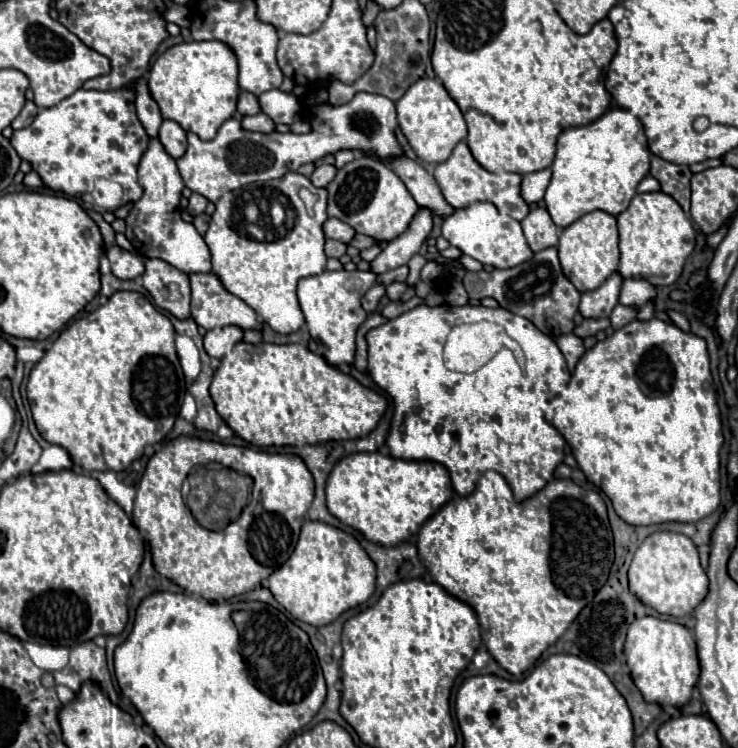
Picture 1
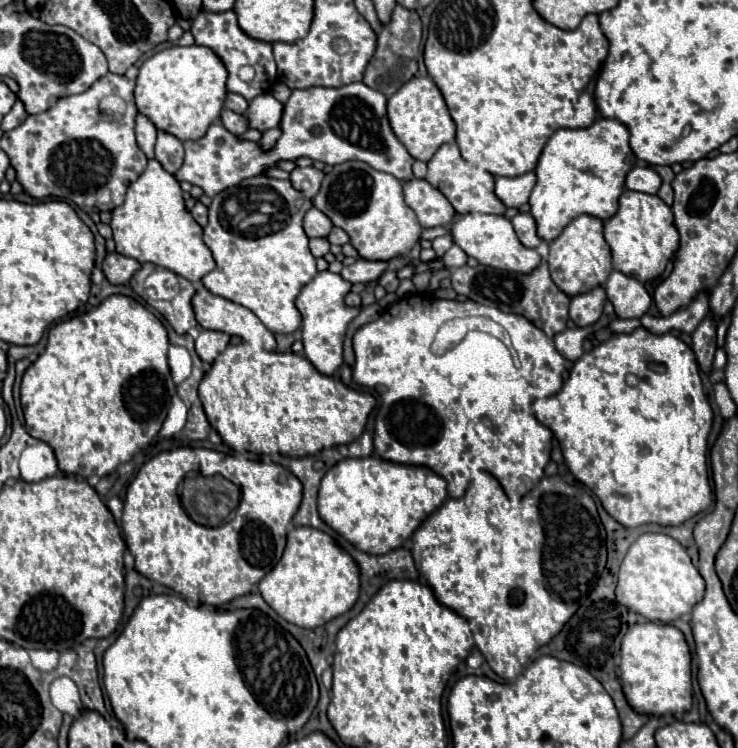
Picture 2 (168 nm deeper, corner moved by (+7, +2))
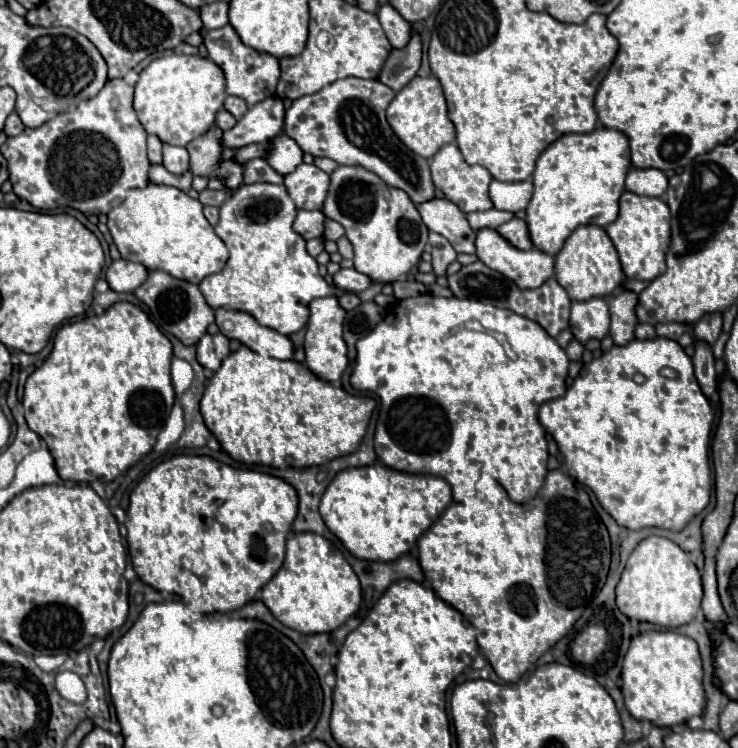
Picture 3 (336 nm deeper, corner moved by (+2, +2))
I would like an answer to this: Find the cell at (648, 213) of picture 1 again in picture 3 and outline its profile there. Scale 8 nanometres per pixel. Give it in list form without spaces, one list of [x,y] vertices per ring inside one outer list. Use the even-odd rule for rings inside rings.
[[[623,192],[619,200],[619,218],[605,230],[619,252],[619,260],[627,278],[655,280],[665,272],[667,268],[665,254],[671,244],[671,228],[669,228],[669,206],[661,198]]]

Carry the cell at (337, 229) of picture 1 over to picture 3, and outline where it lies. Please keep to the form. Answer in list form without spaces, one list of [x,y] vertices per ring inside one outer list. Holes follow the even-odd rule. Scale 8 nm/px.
[[[299,210],[293,228],[305,240],[319,238],[323,236],[323,230],[325,230],[325,214],[321,210]]]

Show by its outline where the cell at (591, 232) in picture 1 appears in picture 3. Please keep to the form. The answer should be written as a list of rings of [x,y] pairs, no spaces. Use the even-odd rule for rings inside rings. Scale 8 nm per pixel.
[[[585,224],[579,226],[563,244],[561,252],[555,256],[555,278],[567,290],[571,300],[589,300],[595,296],[609,296],[623,280],[623,270],[619,264],[617,250],[601,226]]]

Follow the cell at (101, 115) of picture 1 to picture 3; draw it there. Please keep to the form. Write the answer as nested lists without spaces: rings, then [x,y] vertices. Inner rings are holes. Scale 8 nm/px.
[[[113,78],[95,98],[83,100],[77,104],[77,108],[57,114],[39,128],[25,128],[19,136],[7,138],[7,142],[1,146],[1,154],[9,164],[13,192],[21,200],[27,200],[31,206],[41,210],[75,208],[89,216],[109,212],[125,200],[131,188],[143,188],[149,184],[151,162],[147,158],[145,138],[147,132],[141,128],[141,122],[133,110],[133,86],[121,78]]]

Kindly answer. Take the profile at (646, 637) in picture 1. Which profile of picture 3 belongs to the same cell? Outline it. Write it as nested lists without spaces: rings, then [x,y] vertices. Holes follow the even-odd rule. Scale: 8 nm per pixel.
[[[647,630],[631,640],[623,662],[625,706],[637,720],[651,720],[657,726],[683,724],[699,716],[705,706],[703,666],[697,642],[673,630]]]

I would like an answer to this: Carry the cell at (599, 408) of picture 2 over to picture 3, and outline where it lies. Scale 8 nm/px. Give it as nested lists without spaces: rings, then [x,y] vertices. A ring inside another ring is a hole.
[[[635,338],[625,346],[613,346],[581,368],[565,396],[541,406],[539,422],[559,444],[569,476],[589,486],[619,526],[629,530],[641,530],[647,526],[681,530],[711,500],[709,440],[713,408],[693,376],[691,358],[675,340]],[[661,368],[671,368],[677,376],[663,378]],[[637,372],[645,376],[643,384],[633,382],[633,374]]]

